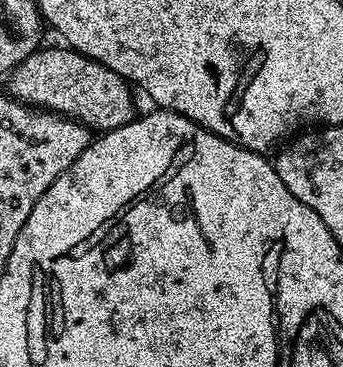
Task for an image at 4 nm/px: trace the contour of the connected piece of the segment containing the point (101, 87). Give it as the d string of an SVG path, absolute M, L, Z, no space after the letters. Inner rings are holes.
M68 47L34 50L17 68L20 96L32 104L83 122L95 131L111 131L134 116L130 86L119 74Z

